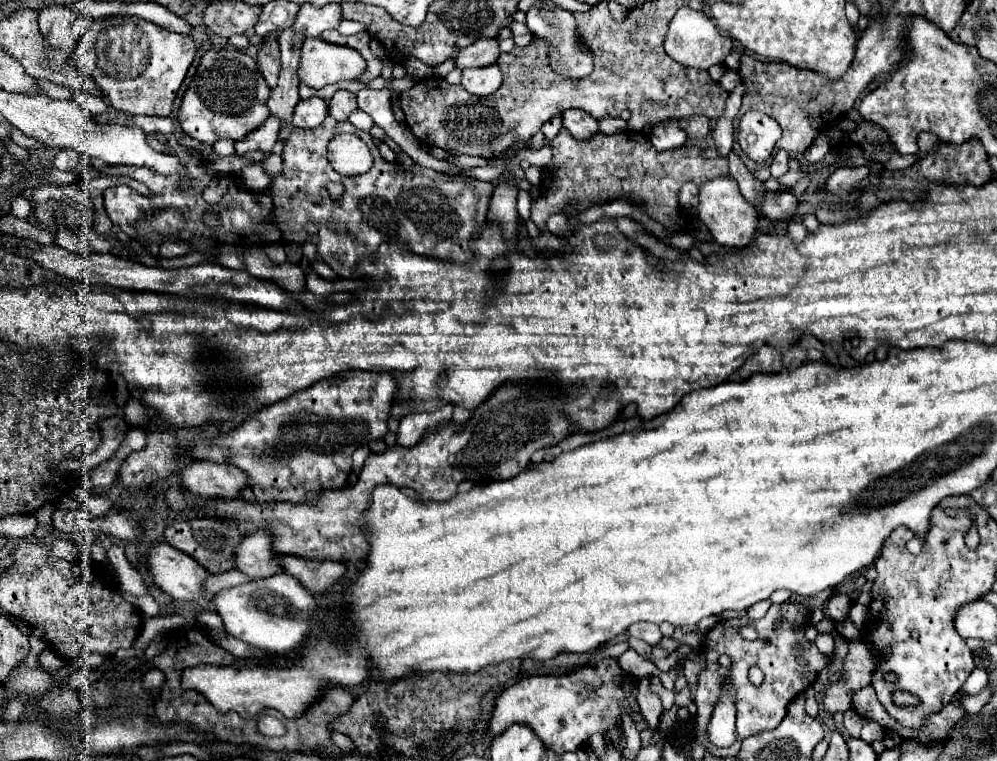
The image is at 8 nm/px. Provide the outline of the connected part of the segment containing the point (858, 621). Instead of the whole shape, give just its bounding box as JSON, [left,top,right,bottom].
[849,605,869,629]

